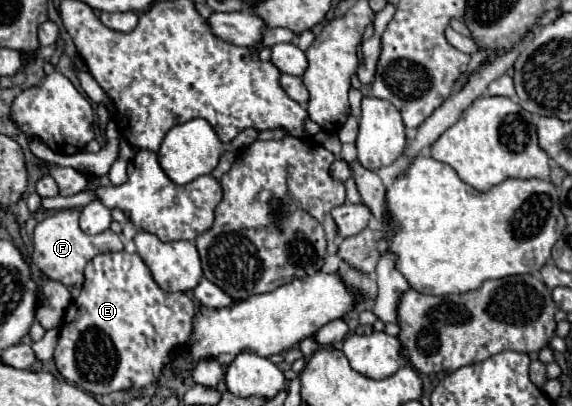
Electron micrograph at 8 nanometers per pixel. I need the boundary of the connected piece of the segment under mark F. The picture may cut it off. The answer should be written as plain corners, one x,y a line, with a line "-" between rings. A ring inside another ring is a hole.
58,210
56,214
44,218
42,222
36,224
34,228
34,252
32,252
32,262
52,280
62,282
64,286
72,288
76,284
84,282
84,266
102,252
120,252
122,250
122,240
118,234
112,230
106,230
102,234
86,234
78,226
78,210

